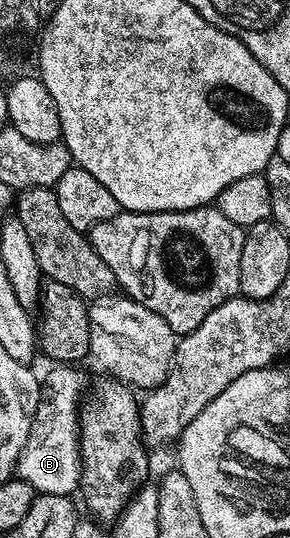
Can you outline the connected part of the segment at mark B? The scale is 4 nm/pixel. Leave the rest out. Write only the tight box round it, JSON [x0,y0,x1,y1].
[16,365,87,496]

